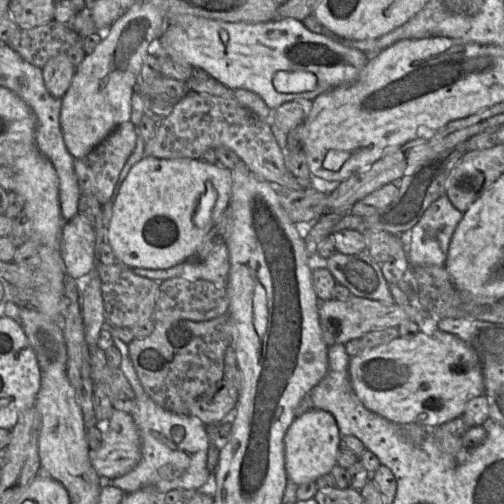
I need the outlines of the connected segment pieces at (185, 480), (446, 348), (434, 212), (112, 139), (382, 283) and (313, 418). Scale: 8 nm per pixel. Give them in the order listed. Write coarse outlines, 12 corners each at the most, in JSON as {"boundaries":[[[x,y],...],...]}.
{"boundaries":[[[111,333],[135,393],[142,457],[109,485],[125,493],[207,485],[210,443],[197,417],[165,410]],[[439,329],[350,358],[396,424],[440,426],[484,394],[478,355]],[[444,194],[410,230],[411,265],[444,266],[463,217]],[[132,121],[75,159],[81,194],[111,199],[135,148]],[[366,250],[335,251],[326,267],[353,296],[394,303],[381,265]],[[312,408],[285,435],[285,468],[297,485],[337,465],[335,417]]]}

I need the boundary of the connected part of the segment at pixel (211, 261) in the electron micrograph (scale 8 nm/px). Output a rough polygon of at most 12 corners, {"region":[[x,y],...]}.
{"region":[[226,244],[204,260],[168,269],[132,268],[154,281],[207,280],[226,288],[230,270]]}

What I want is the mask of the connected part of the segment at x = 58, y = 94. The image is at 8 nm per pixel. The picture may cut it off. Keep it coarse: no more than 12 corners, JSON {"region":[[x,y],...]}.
{"region":[[65,56],[42,68],[47,91],[62,99],[76,68]]}

